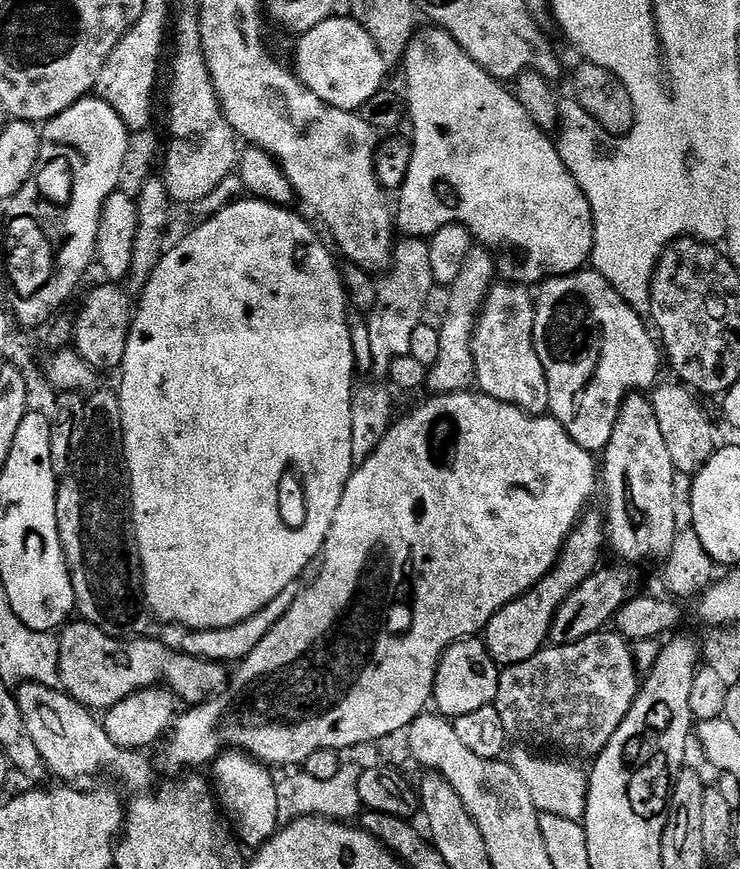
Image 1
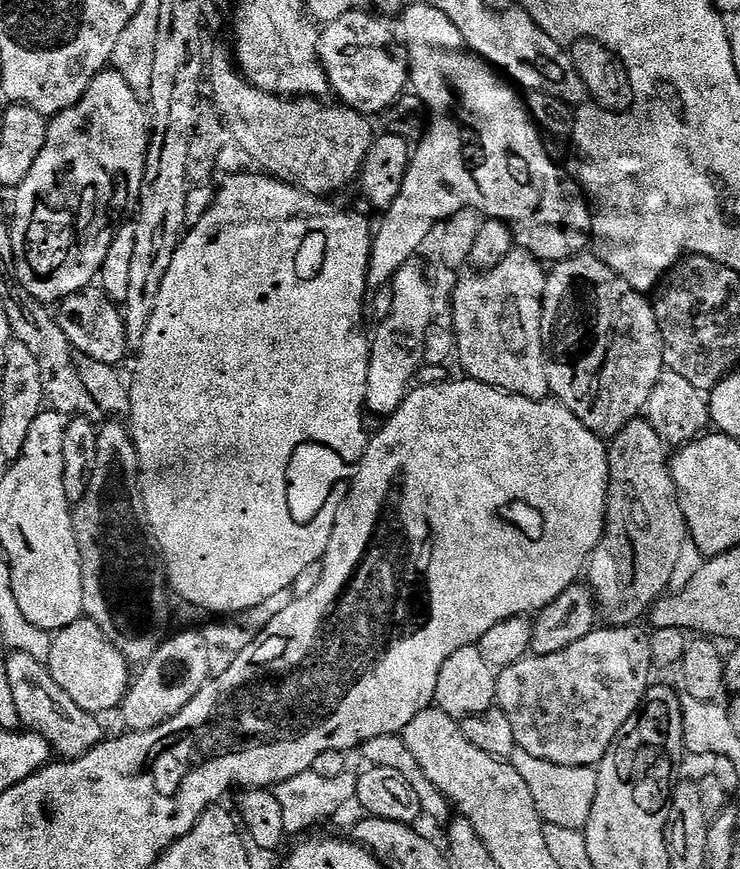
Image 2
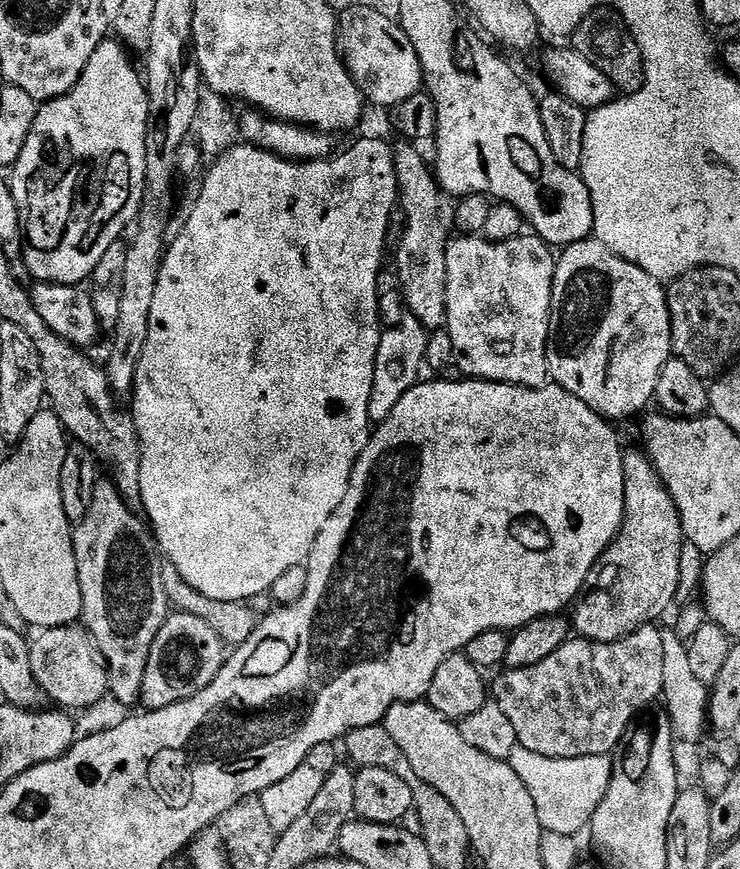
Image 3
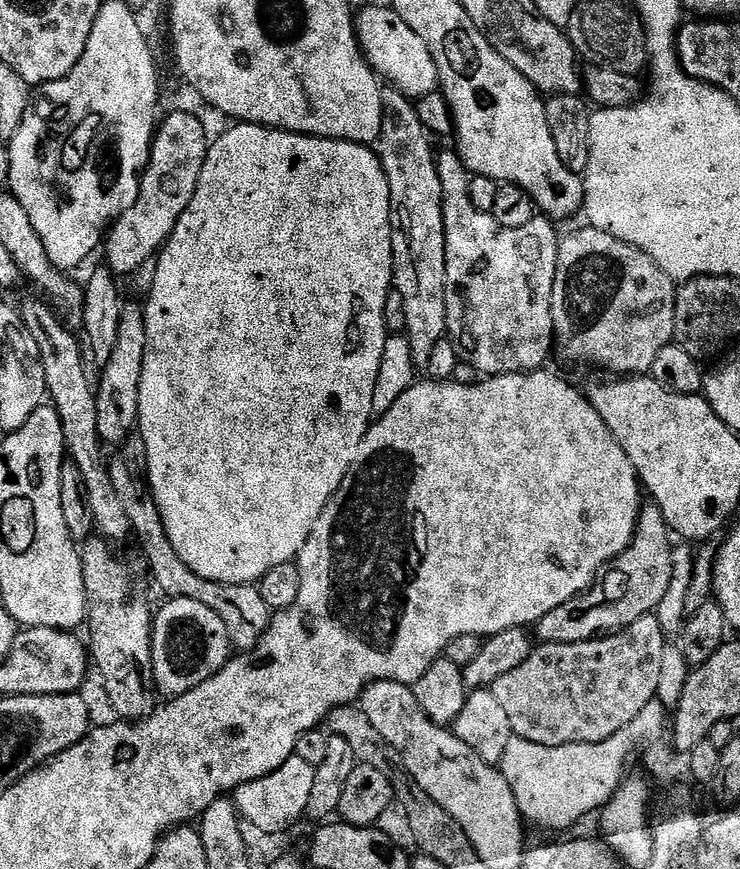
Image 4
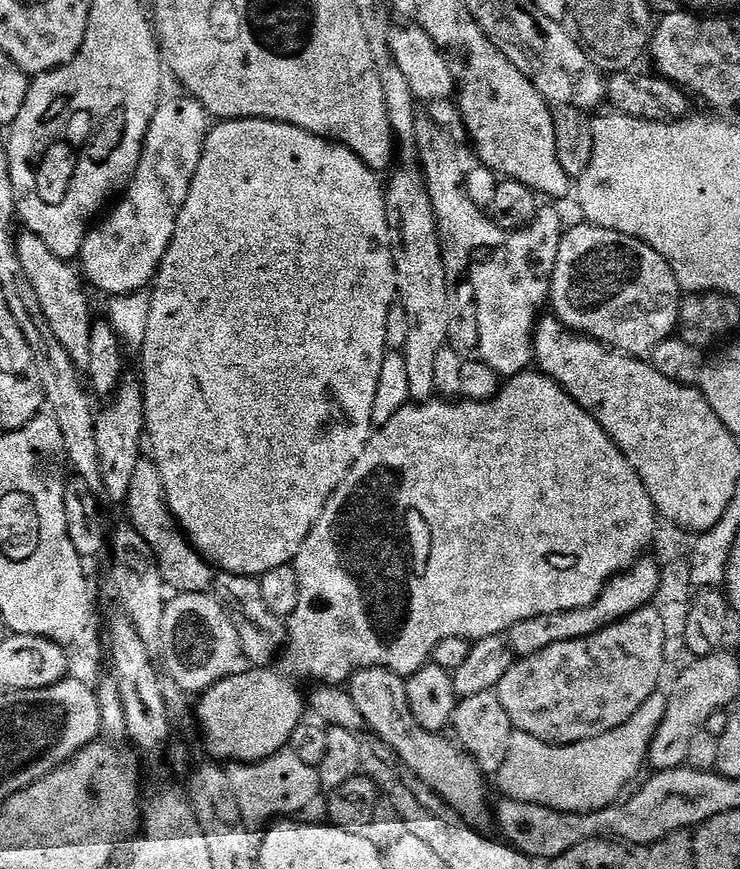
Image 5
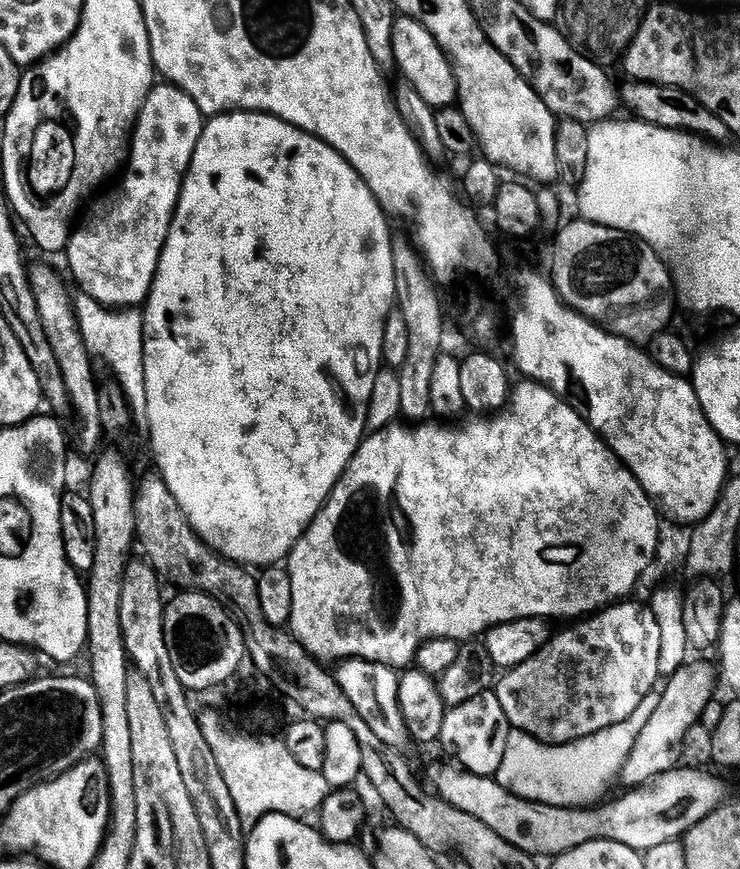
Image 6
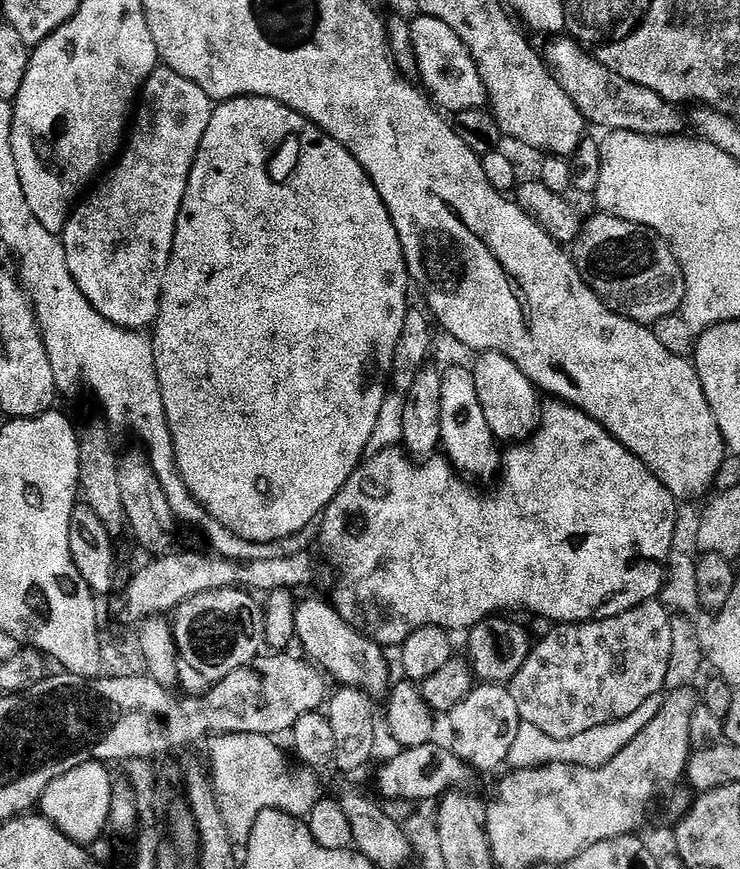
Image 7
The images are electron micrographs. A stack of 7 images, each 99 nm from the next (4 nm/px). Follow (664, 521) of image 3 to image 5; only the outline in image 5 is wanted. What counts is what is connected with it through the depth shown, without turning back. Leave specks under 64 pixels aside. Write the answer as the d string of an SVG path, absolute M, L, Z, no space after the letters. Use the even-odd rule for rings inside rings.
M641 558L631 568L615 575L605 584L600 596L588 608L575 608L569 612L554 614L538 614L534 618L525 618L522 622L514 622L506 633L509 648L513 657L523 658L538 654L538 650L546 650L546 646L558 646L558 642L570 642L574 638L586 638L608 624L634 614L640 608L647 608L653 603L658 590L661 565L649 558Z

